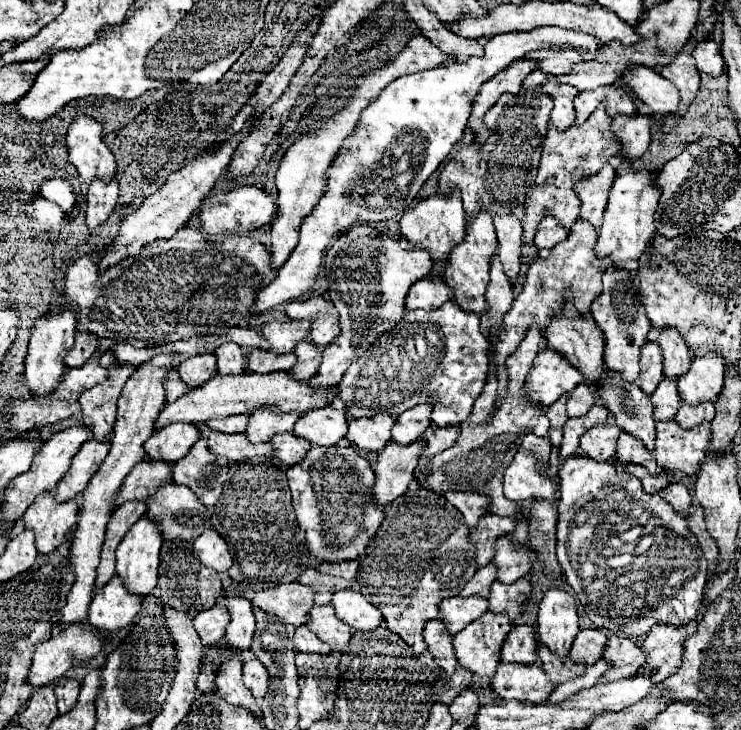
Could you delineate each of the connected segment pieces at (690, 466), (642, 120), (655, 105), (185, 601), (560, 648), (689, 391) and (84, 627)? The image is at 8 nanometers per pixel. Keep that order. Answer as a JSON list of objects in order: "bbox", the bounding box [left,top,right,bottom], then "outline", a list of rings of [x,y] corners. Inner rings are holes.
[{"bbox":[653,420,711,476],"outline":[[[675,420],[657,422],[657,448],[653,454],[663,470],[693,476],[705,462],[709,440],[711,428],[707,424],[685,430]]]},{"bbox":[613,114,655,160],"outline":[[[633,114],[633,116],[615,116],[613,118],[613,134],[621,140],[621,150],[619,150],[619,158],[623,160],[639,160],[643,156],[643,152],[647,150],[647,146],[651,144],[651,128],[653,128],[655,120],[651,116],[641,116],[641,114]]]},{"bbox":[621,66,677,114],"outline":[[[631,66],[621,74],[621,82],[657,114],[669,114],[677,110],[677,88],[673,88],[673,84],[669,84],[669,80],[663,76],[657,76],[655,70],[647,66]]]},{"bbox":[153,538,223,612],"outline":[[[177,538],[171,542],[163,542],[161,548],[163,550],[161,550],[161,562],[159,562],[159,580],[157,580],[157,590],[153,592],[153,596],[157,596],[161,604],[167,604],[169,608],[175,608],[175,610],[201,612],[201,610],[213,608],[219,600],[219,594],[223,592],[219,574],[197,560],[197,556],[191,550],[191,542]]]},{"bbox":[537,588,579,660],"outline":[[[551,588],[545,592],[539,604],[537,618],[537,642],[557,654],[561,660],[567,658],[569,648],[579,632],[575,600],[569,592]]]},{"bbox":[677,354,723,404],"outline":[[[717,354],[695,358],[691,370],[677,380],[679,394],[687,404],[715,402],[723,390],[723,360]]]},{"bbox":[27,624,103,688],"outline":[[[73,624],[73,626],[69,626],[67,630],[61,630],[61,632],[57,632],[55,636],[51,636],[47,642],[37,644],[35,654],[33,654],[33,664],[31,664],[31,670],[29,670],[29,674],[27,674],[27,682],[29,682],[33,688],[53,684],[53,682],[57,682],[69,668],[75,668],[75,666],[79,666],[81,662],[85,662],[85,660],[93,658],[95,654],[99,654],[101,648],[103,648],[103,640],[101,640],[99,632],[93,632],[93,630],[89,628],[89,624]]]}]

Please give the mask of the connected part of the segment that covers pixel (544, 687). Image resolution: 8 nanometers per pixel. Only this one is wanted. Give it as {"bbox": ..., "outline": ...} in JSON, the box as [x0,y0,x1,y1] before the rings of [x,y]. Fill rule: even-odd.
{"bbox":[489,664,553,704],"outline":[[[501,664],[489,682],[491,690],[503,700],[519,700],[525,704],[541,704],[553,692],[541,666]]]}

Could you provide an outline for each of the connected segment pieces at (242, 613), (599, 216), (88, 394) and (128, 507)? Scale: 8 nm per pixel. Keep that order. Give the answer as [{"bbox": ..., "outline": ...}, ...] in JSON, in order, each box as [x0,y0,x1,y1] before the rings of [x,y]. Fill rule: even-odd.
[{"bbox":[221,592,255,652],"outline":[[[225,592],[221,596],[221,604],[231,614],[231,622],[227,626],[227,640],[241,652],[249,650],[255,632],[255,616],[251,612],[251,602],[237,592]]]},{"bbox":[573,164,615,228],"outline":[[[605,164],[597,174],[579,180],[573,190],[581,200],[581,220],[587,220],[595,228],[603,224],[603,212],[607,208],[607,196],[615,180],[615,170]]]},{"bbox":[81,356,135,440],"outline":[[[105,356],[101,362],[105,368],[109,368],[109,380],[81,394],[81,418],[95,440],[111,440],[111,432],[117,420],[117,400],[135,368],[113,368],[113,360],[109,360],[109,356]]]},{"bbox":[95,502,145,592],"outline":[[[125,502],[121,504],[109,518],[107,530],[105,530],[105,542],[101,550],[101,564],[97,568],[97,580],[95,580],[95,592],[103,588],[113,576],[113,564],[115,564],[115,550],[127,530],[145,514],[143,502]]]}]

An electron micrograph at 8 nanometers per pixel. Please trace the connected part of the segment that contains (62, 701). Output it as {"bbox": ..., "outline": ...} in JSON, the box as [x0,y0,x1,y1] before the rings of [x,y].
{"bbox":[55,680,79,714],"outline":[[[61,680],[55,686],[55,694],[57,694],[57,706],[59,706],[59,714],[67,714],[79,698],[79,682],[77,680]]]}

